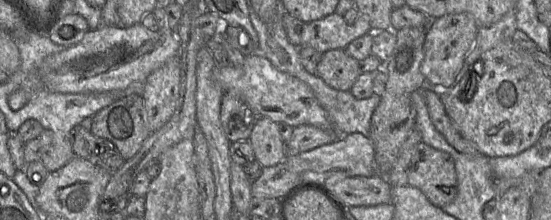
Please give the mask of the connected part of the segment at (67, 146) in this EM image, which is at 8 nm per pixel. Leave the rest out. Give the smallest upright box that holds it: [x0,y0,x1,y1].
[39,129,75,173]

